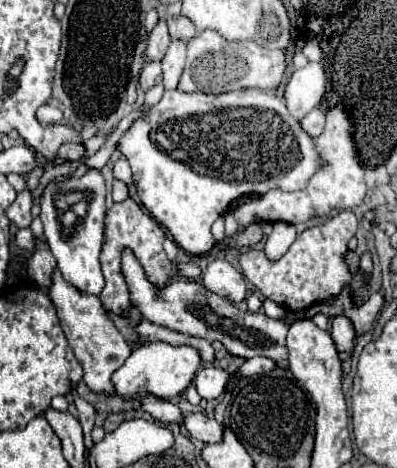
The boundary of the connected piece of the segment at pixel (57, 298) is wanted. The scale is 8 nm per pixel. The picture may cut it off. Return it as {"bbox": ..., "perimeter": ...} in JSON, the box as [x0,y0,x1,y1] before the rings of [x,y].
{"bbox":[48,268,132,396],"perimeter":[[[58,268],[52,274],[52,286],[50,286],[48,294],[56,306],[62,330],[64,330],[70,346],[72,346],[76,358],[82,362],[86,386],[96,394],[116,396],[116,388],[112,384],[112,374],[126,362],[126,358],[130,356],[132,350],[126,344],[126,340],[122,338],[122,334],[116,330],[116,326],[112,324],[110,316],[102,310],[98,296],[80,292],[76,286],[72,286],[70,282],[66,282],[62,278]]]}

